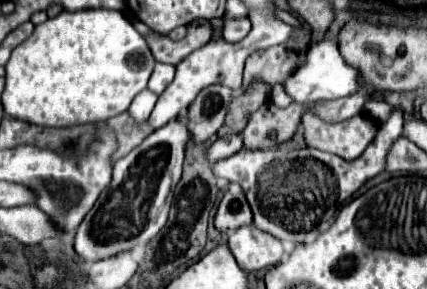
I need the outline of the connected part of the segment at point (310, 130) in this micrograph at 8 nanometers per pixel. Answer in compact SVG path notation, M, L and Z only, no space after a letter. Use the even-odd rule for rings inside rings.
M306 113L302 117L302 125L304 125L304 139L308 147L326 153L330 151L334 155L340 155L342 159L360 157L378 131L372 119L364 113L342 123L326 123L320 121L316 115Z

